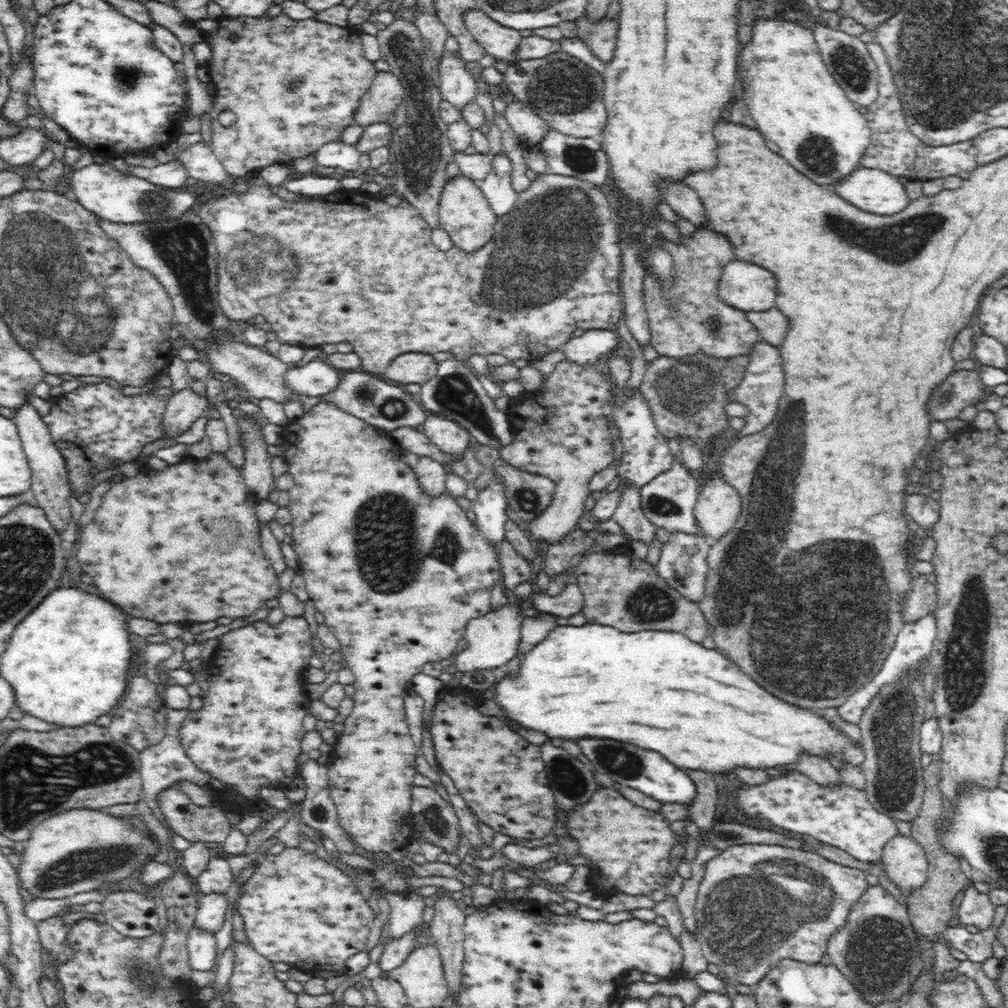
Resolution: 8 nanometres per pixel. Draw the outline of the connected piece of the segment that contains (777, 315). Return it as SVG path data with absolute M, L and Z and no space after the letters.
M776 306L762 312L745 312L746 319L756 327L764 342L778 347L788 330L787 316Z

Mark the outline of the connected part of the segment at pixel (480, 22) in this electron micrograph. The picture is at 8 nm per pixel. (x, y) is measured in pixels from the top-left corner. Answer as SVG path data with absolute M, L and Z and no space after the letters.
M478 8L468 10L463 19L474 40L487 54L505 62L516 59L514 54L523 38L520 31L502 26Z

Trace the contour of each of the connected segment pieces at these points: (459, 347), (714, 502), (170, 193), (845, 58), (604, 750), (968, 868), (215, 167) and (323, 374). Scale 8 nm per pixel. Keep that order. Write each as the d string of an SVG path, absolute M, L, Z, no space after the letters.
M539 174L529 183L529 188L519 192L516 202L508 213L495 222L492 240L478 252L470 253L456 246L448 251L439 250L432 241L428 223L419 215L418 209L405 198L398 206L390 206L386 201L360 190L336 191L326 196L306 196L300 200L286 201L272 193L272 188L259 177L242 179L247 183L246 192L230 189L218 200L204 202L196 213L208 226L214 243L218 247L218 300L221 311L237 325L251 323L257 314L264 316L280 343L296 344L307 347L320 347L323 344L349 342L353 353L361 360L360 370L365 373L383 374L392 360L407 352L421 352L429 355L436 352L451 352L454 359L466 360L472 354L502 354L512 362L518 358L536 361L546 353L562 349L563 343L572 338L576 328L613 330L621 318L623 301L621 300L621 248L624 243L624 222L616 208L610 206L600 186L580 178L560 176L558 174Z
M721 478L701 482L694 517L704 536L716 541L724 536L741 513L740 493Z
M95 164L83 167L82 169L74 170L72 178L69 180L70 189L74 191L75 199L91 213L94 213L99 218L103 218L108 222L116 222L120 224L136 224L140 222L168 220L171 218L180 218L184 212L188 212L194 204L194 196L190 191L178 192L168 187L162 187L136 176L128 176L118 172L112 165Z
M820 24L813 26L812 31L824 64L827 64L834 80L844 89L846 97L856 106L868 107L876 102L879 94L877 66L867 49L867 44L860 41L857 36Z
M588 738L588 740L576 740L580 744L580 750L584 756L588 756L590 767L608 774L614 782L635 788L641 794L648 795L664 803L682 803L690 808L695 796L695 786L692 779L675 764L670 764L666 758L662 758L658 752L642 750L634 744L624 744L618 740L602 740L602 738Z
M960 858L960 869L970 881L964 889L964 897L958 906L958 920L962 926L969 924L984 930L992 926L994 922L995 904L989 899L988 894L980 893L974 887L972 880L972 866L966 859Z
M198 142L190 148L182 149L178 154L180 154L180 163L188 172L189 178L212 184L230 180L230 175L224 171L214 151L204 142Z
M316 356L307 364L287 370L285 382L296 394L323 396L332 392L341 382L343 372L326 364Z

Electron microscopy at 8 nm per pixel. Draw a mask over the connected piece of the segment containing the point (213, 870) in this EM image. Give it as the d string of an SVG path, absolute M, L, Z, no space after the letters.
M214 858L208 867L194 880L197 894L226 893L232 886L232 870L227 860Z

